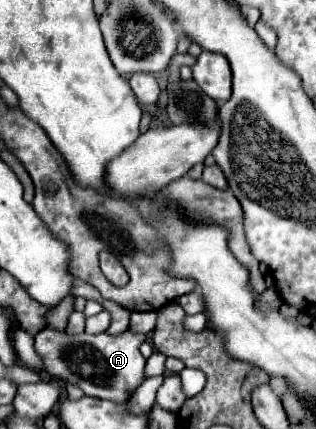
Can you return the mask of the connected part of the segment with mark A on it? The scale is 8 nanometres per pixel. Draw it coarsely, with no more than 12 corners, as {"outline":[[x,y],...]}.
{"outline":[[44,328],[46,372],[124,402],[144,380],[144,334]]}

